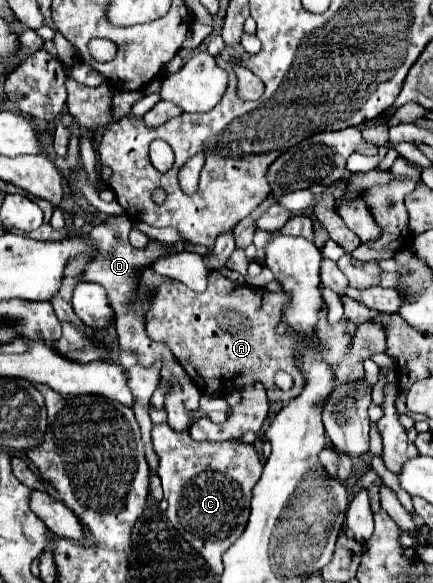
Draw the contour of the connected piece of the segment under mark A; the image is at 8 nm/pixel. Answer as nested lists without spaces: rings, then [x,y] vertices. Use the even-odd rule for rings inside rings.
[[[145,270],[143,276],[143,286],[151,288],[151,304],[145,314],[149,338],[169,346],[203,394],[227,396],[255,382],[265,386],[269,400],[289,402],[301,394],[305,384],[301,372],[295,370],[297,338],[293,332],[275,334],[275,326],[281,322],[279,314],[287,302],[285,292],[269,292],[265,288],[233,282],[217,270],[209,274],[209,286],[201,294],[153,270]],[[279,370],[285,370],[293,378],[293,388],[287,392],[279,392],[273,384]]]

